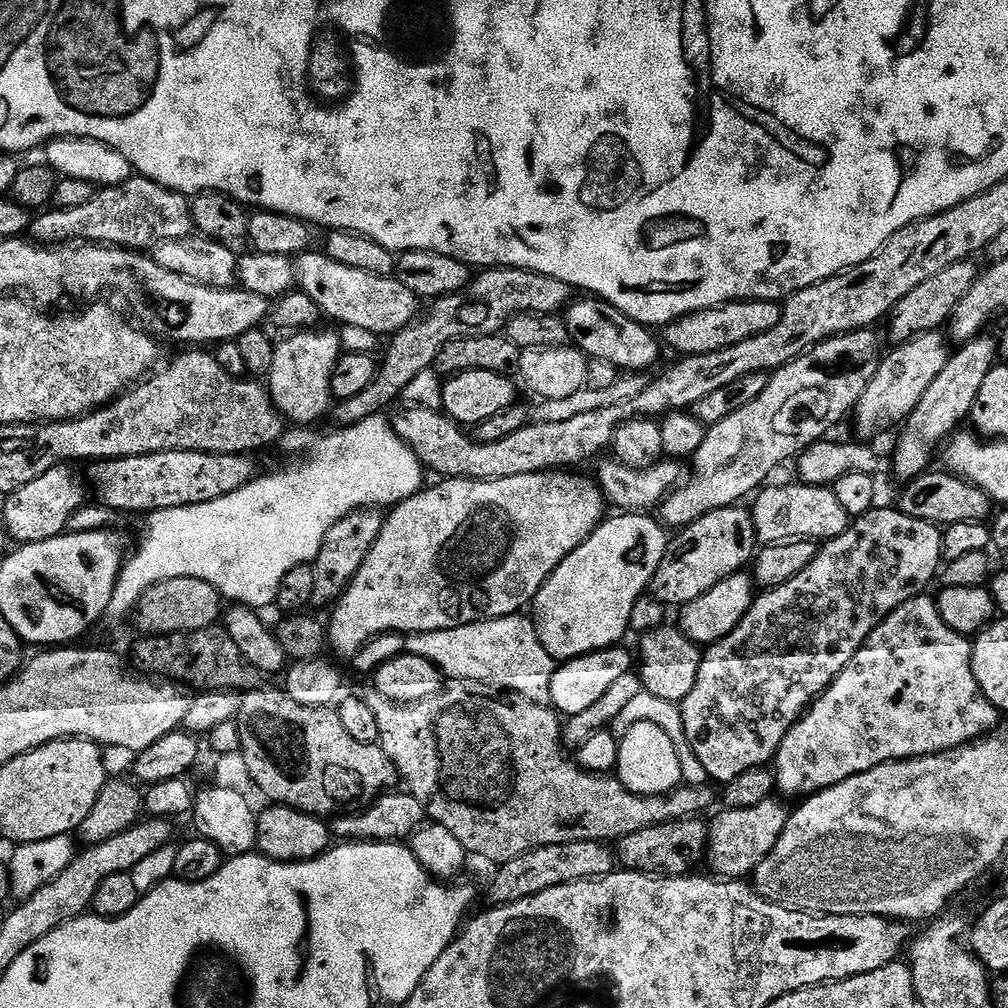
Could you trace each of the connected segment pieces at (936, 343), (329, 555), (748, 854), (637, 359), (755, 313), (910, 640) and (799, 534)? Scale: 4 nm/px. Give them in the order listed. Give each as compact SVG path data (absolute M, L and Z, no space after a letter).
M941 331L924 332L908 343L897 345L881 359L874 378L866 386L866 394L862 394L854 409L856 428L864 435L861 437L868 438L874 430L874 424L881 420L883 414L888 414L889 420L897 424L908 418L948 361L950 348L947 348L945 341L947 339Z
M362 508L352 511L346 518L338 518L338 522L334 522L330 530L326 530L326 538L322 538L322 546L318 550L316 559L311 563L314 570L312 604L315 607L327 609L340 599L340 595L348 589L348 583L352 581L354 574L358 574L362 562L366 562L366 554L370 546L374 546L374 542L378 540L378 534L382 532L383 525L384 516L381 511Z
M779 799L758 802L758 806L749 808L724 808L720 810L708 824L708 850L706 864L709 864L711 875L725 880L739 880L751 877L756 867L778 846L778 838L782 838L782 830L786 830L786 822L790 815Z
M580 298L568 305L566 315L563 322L568 331L568 339L574 347L583 352L589 360L601 360L602 362L610 362L617 370L624 374L644 374L656 364L656 359L660 356L660 348L662 344L659 339L654 337L653 329L634 322L626 314L622 314L612 304L606 304L599 298Z
M733 300L719 308L707 308L679 316L674 322L663 325L662 340L680 358L714 354L714 350L726 350L726 346L738 346L738 342L746 342L746 338L766 334L766 330L771 330L778 322L780 310L781 305L775 300Z
M921 594L910 598L910 602L898 606L898 610L894 610L889 614L868 635L866 642L858 650L858 654L854 654L854 658L850 658L846 670L842 670L842 674L838 674L838 678L834 678L832 685L822 695L817 696L813 700L808 711L800 717L797 724L790 726L786 738L782 738L782 746L778 746L776 751L776 759L774 761L776 792L781 797L800 796L799 798L807 798L814 796L830 786L838 786L838 782L846 782L846 778L854 778L858 774L866 774L866 770L874 770L883 764L893 764L896 760L917 760L919 756L933 756L939 752L949 752L963 744L971 744L973 740L979 740L980 737L987 736L990 732L995 732L1001 720L1002 713L1000 709L994 707L985 698L978 686L978 682L974 678L974 670L972 669L972 640L969 637L958 634L954 630L950 630L942 622L942 618L938 614L935 599L931 595Z
M799 482L772 487L759 489L750 504L752 529L761 545L787 544L790 540L827 542L838 538L848 529L850 518L831 487L819 488Z

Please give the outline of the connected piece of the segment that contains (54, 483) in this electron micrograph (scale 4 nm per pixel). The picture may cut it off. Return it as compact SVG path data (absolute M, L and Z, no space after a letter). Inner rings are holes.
M57 466L46 470L46 474L42 474L38 478L34 478L34 482L26 482L26 486L22 486L18 490L7 493L3 497L4 500L4 528L7 539L15 542L17 545L23 546L26 544L33 544L34 542L46 542L55 536L65 535L70 518L80 508L85 507L86 500L84 500L84 492L86 496L86 488L76 481L76 476L71 472L71 467Z

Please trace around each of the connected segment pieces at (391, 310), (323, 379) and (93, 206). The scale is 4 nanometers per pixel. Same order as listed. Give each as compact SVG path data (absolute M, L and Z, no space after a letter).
M309 250L301 252L295 257L294 267L296 270L296 282L299 291L304 292L320 307L321 313L332 320L337 320L340 326L358 326L362 330L370 330L378 338L391 338L416 319L421 311L421 301L402 282L398 282L392 276L379 276L370 274L366 270L354 270L350 266L341 266L334 262L334 258L325 256L323 251Z
M313 328L300 330L284 342L276 344L274 359L266 377L272 404L291 425L309 427L332 408L330 374L340 360L342 349L339 335L333 331Z
M136 174L113 188L97 191L90 202L74 210L44 210L33 219L30 236L35 243L55 246L69 242L111 244L113 248L151 250L162 242L193 235L192 209L181 193L172 192L153 180Z

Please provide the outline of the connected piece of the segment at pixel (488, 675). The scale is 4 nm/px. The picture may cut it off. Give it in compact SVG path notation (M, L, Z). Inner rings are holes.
M527 615L480 620L450 630L411 633L405 639L405 651L426 658L447 679L477 681L497 690L518 693L536 705L548 706L552 701L550 678L556 661L542 646L535 624Z

